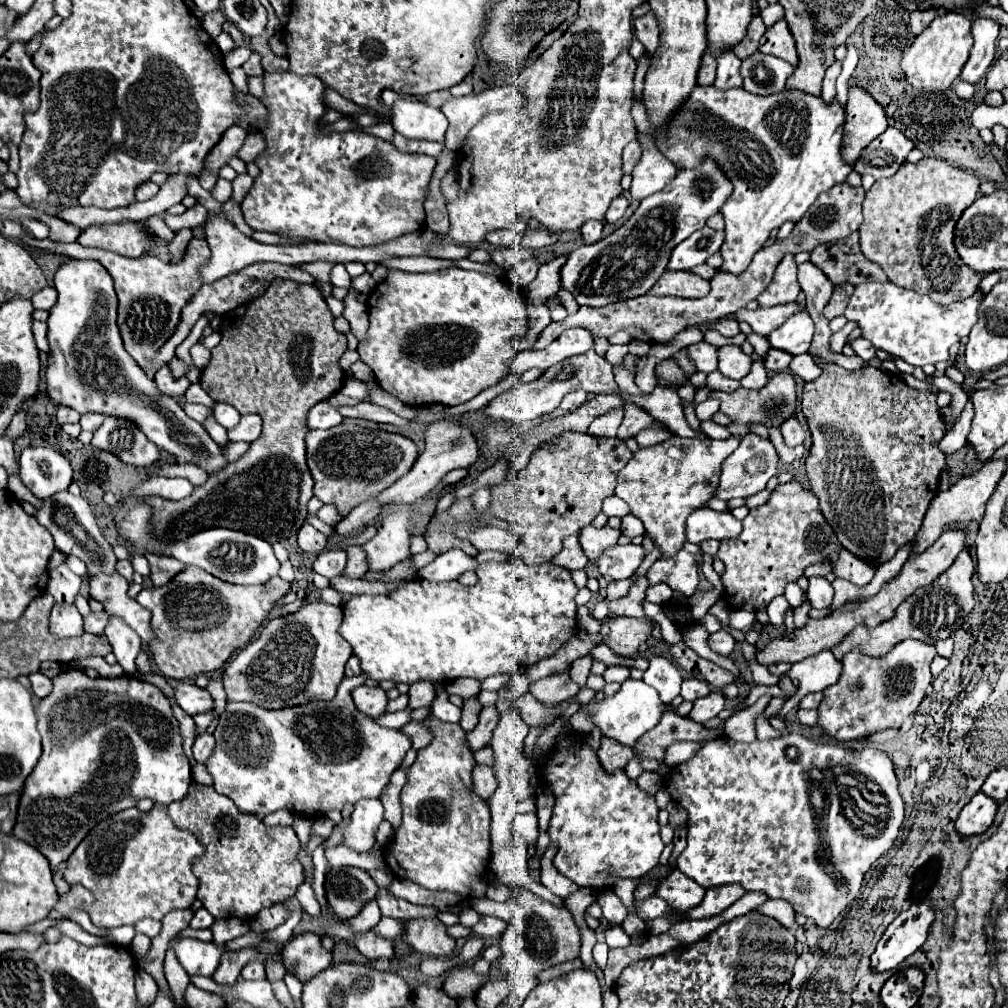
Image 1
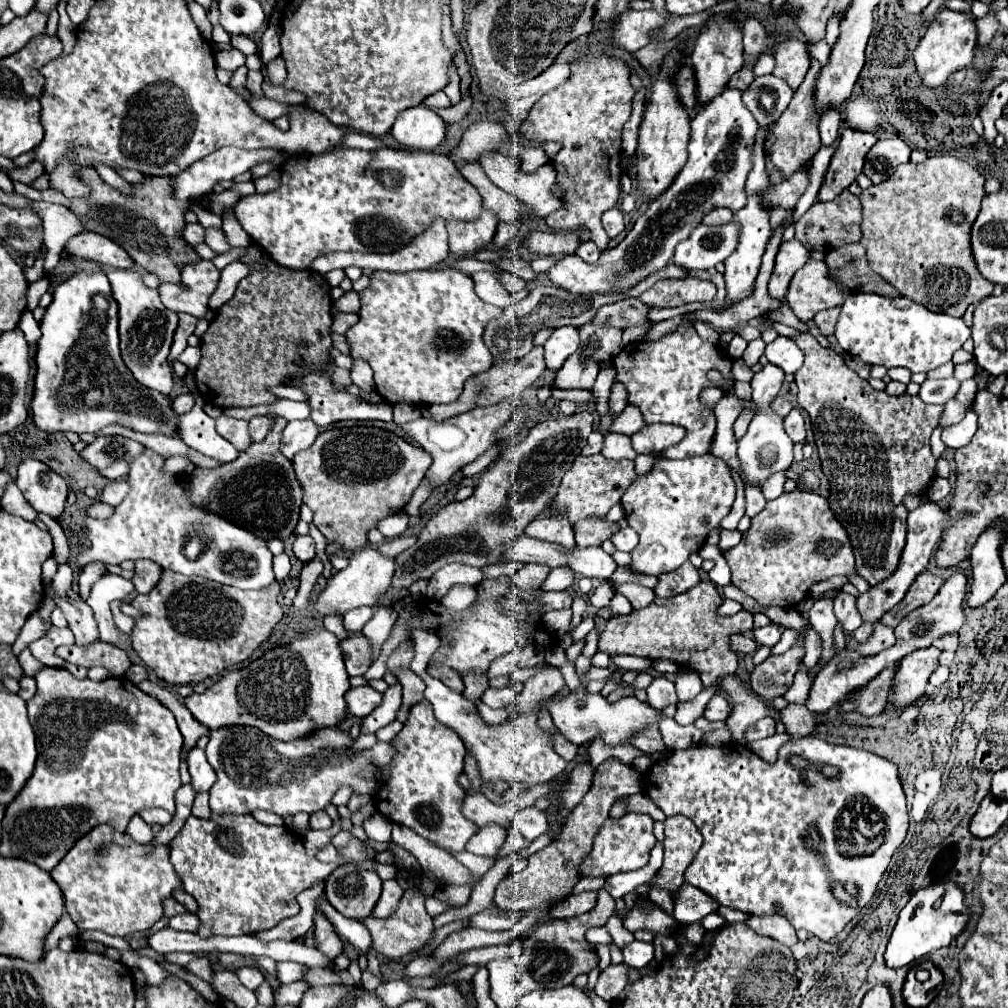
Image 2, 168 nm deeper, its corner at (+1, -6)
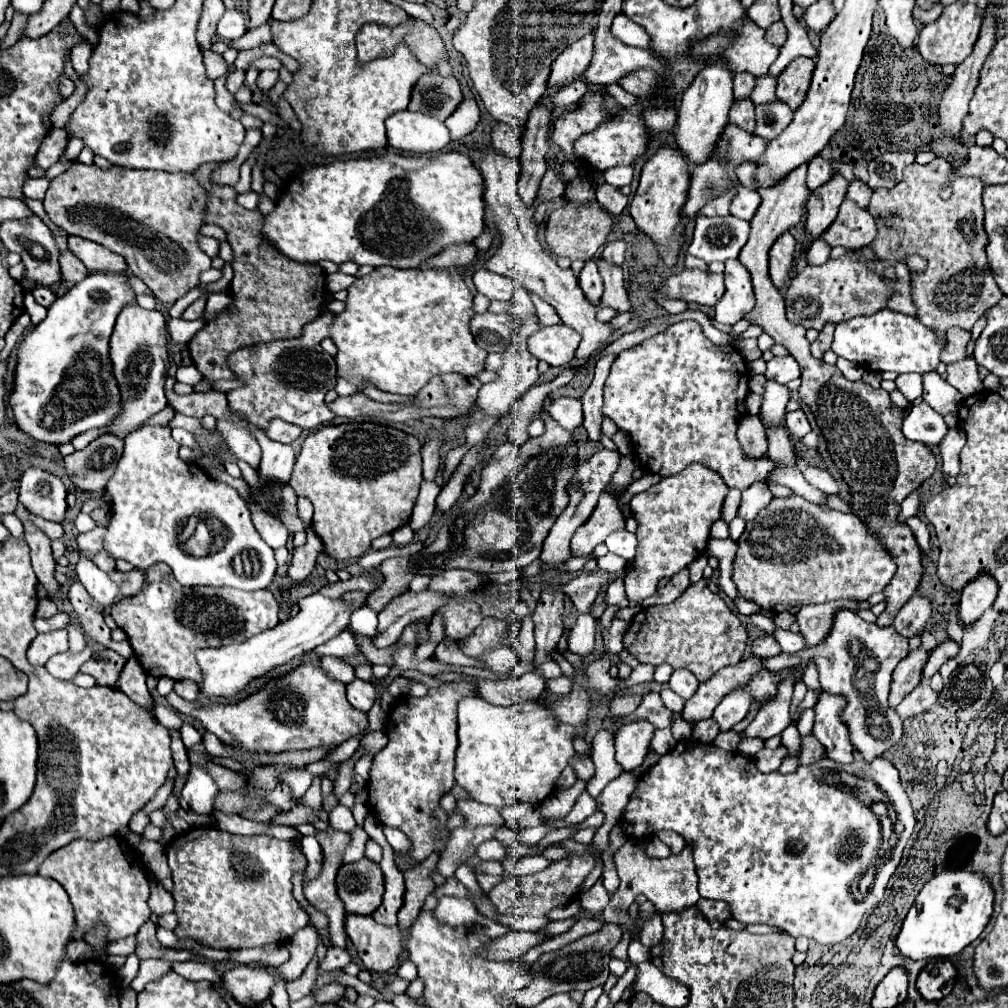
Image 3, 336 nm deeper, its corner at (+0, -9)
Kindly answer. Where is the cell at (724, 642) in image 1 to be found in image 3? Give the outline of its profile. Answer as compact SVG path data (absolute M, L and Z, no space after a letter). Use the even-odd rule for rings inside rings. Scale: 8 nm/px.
M764 636L764 638L758 638L750 644L750 652L756 656L762 656L762 658L770 658L770 656L780 654L780 648L772 636Z

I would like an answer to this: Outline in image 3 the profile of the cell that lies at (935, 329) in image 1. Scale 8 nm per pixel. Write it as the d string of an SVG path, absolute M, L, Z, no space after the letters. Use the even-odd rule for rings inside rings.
M882 308L872 316L856 316L852 320L840 322L832 342L832 350L838 356L858 364L860 368L872 372L892 370L896 374L926 374L936 370L940 364L940 354L946 350L946 346L948 340L940 340L938 334L932 328L920 324L916 316L902 316L902 312L892 312L890 308Z

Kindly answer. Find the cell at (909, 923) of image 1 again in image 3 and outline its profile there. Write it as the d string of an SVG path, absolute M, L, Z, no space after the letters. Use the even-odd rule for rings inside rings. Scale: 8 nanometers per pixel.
M964 870L940 872L920 890L914 906L904 918L896 946L908 960L954 956L982 934L992 916L992 904L994 892L982 874Z

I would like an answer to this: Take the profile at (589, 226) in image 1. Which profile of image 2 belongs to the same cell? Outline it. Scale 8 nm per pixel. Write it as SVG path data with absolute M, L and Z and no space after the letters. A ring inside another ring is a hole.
M583 241L581 247L577 249L577 255L585 261L585 263L595 263L599 259L599 249L595 249L593 241Z

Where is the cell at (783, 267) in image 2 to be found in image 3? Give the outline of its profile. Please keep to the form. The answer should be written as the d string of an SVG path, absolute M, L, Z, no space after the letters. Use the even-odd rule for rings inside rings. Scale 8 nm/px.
M786 232L770 248L770 278L776 288L782 290L788 286L796 266L796 258L798 258L796 240L790 232Z

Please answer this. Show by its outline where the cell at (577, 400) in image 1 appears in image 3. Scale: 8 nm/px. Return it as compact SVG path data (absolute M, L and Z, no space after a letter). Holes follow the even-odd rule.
M556 398L548 412L560 426L570 432L582 424L582 404L578 398Z

